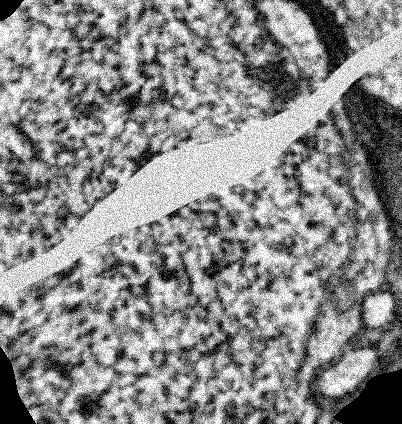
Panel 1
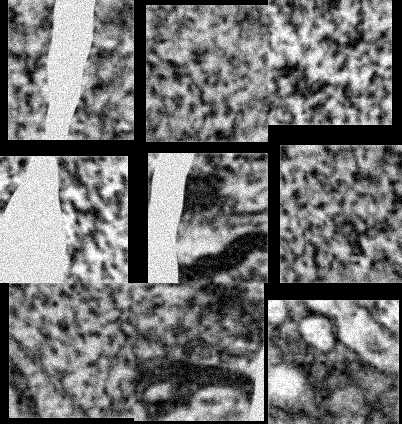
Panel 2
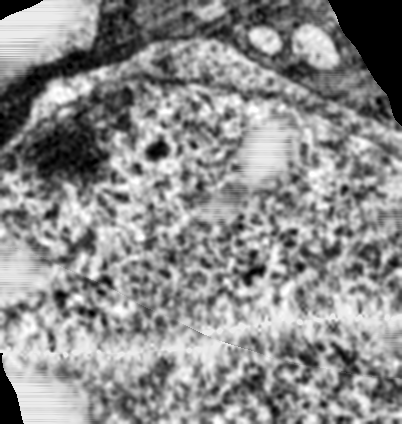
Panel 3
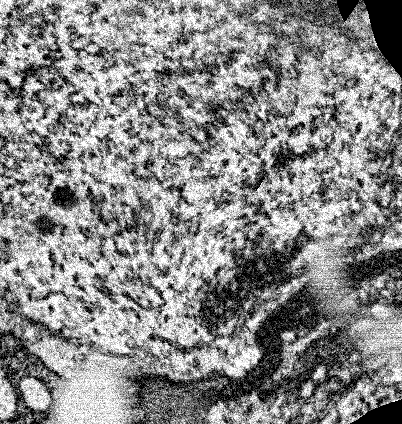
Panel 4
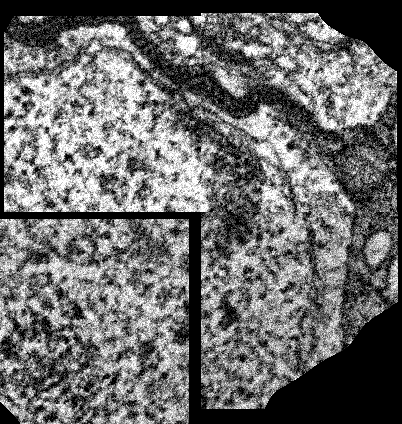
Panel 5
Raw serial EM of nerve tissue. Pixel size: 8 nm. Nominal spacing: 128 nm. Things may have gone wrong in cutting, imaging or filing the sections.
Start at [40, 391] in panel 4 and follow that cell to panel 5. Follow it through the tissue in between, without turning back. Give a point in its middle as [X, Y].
[377, 247]

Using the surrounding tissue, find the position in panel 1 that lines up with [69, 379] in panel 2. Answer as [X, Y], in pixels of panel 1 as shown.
[311, 327]

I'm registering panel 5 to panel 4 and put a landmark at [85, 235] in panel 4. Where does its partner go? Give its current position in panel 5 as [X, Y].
[212, 273]

